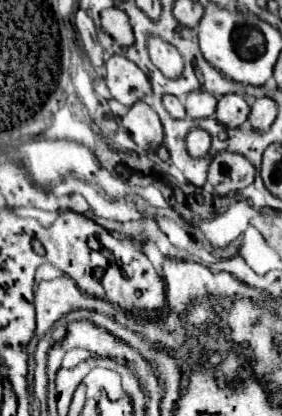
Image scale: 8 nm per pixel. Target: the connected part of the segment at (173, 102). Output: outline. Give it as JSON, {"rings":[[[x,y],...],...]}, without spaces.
{"rings":[[[163,96],[163,104],[167,108],[167,112],[173,116],[173,118],[185,118],[185,108],[183,108],[183,102],[177,98],[177,96]]]}

